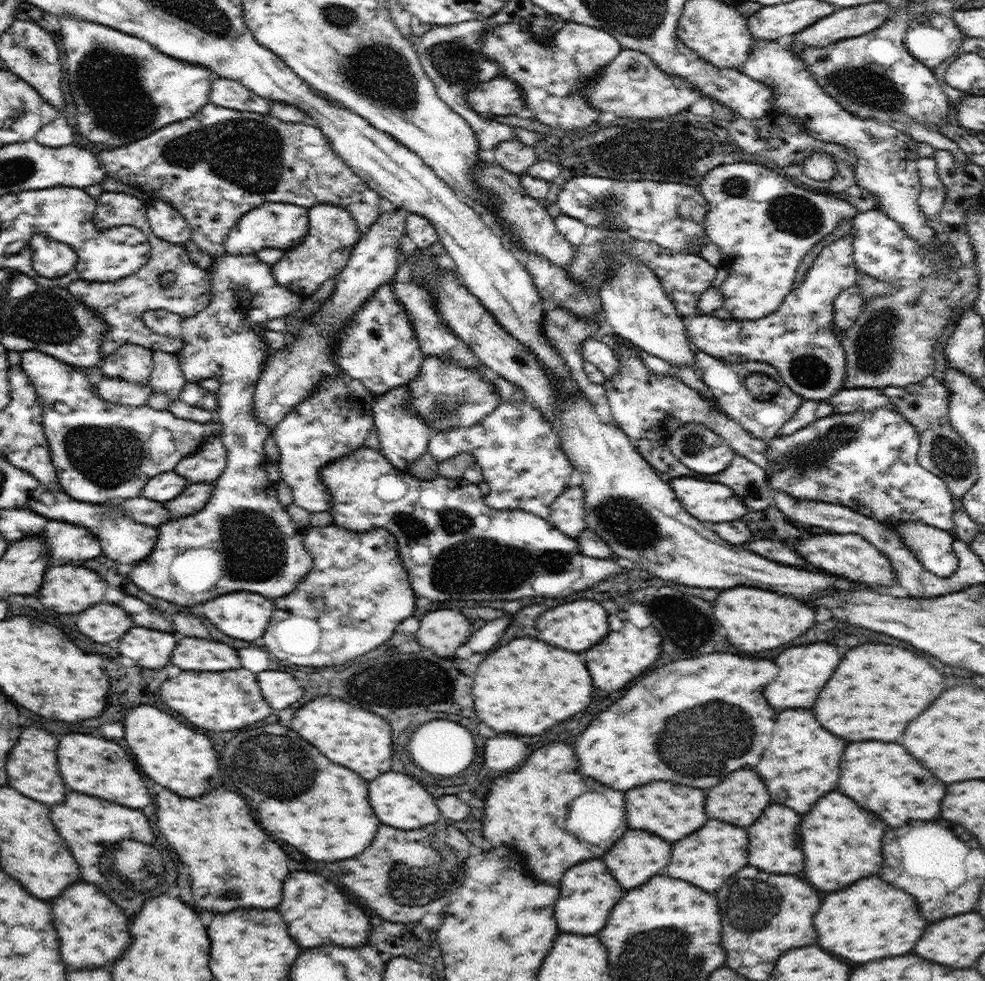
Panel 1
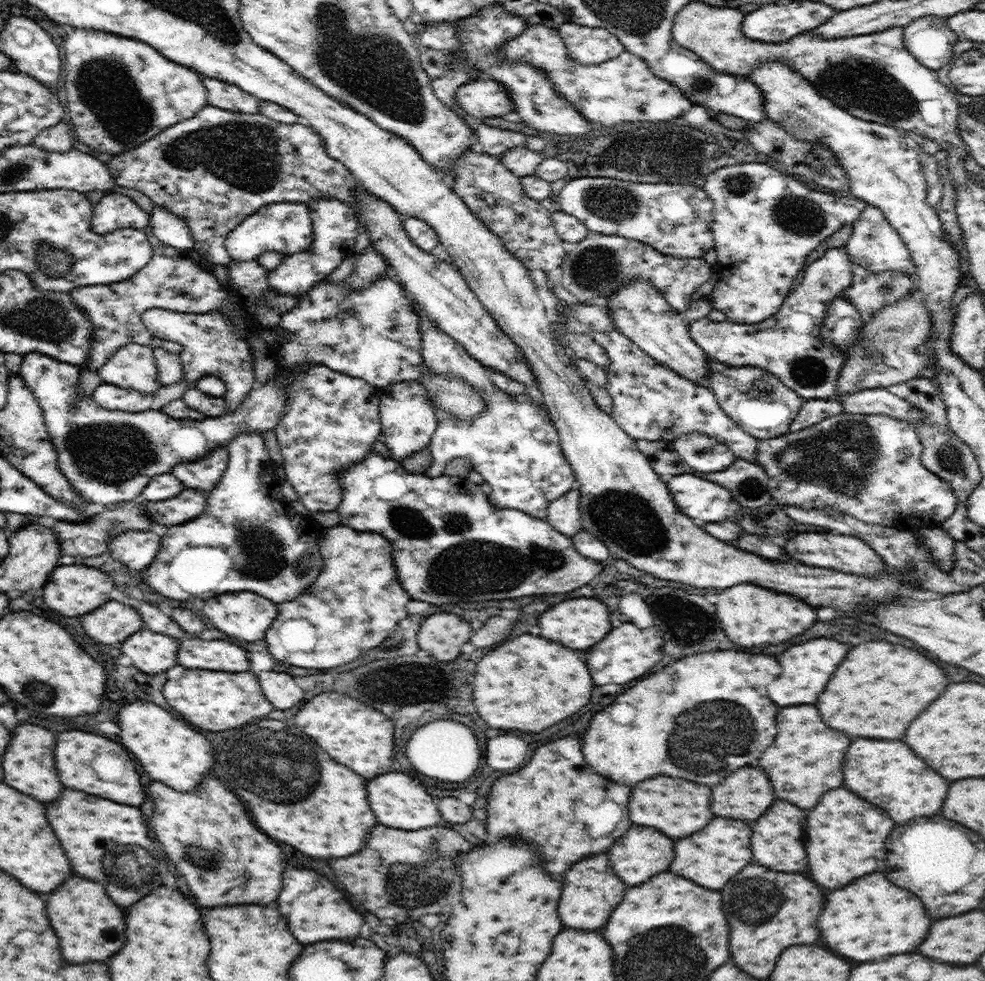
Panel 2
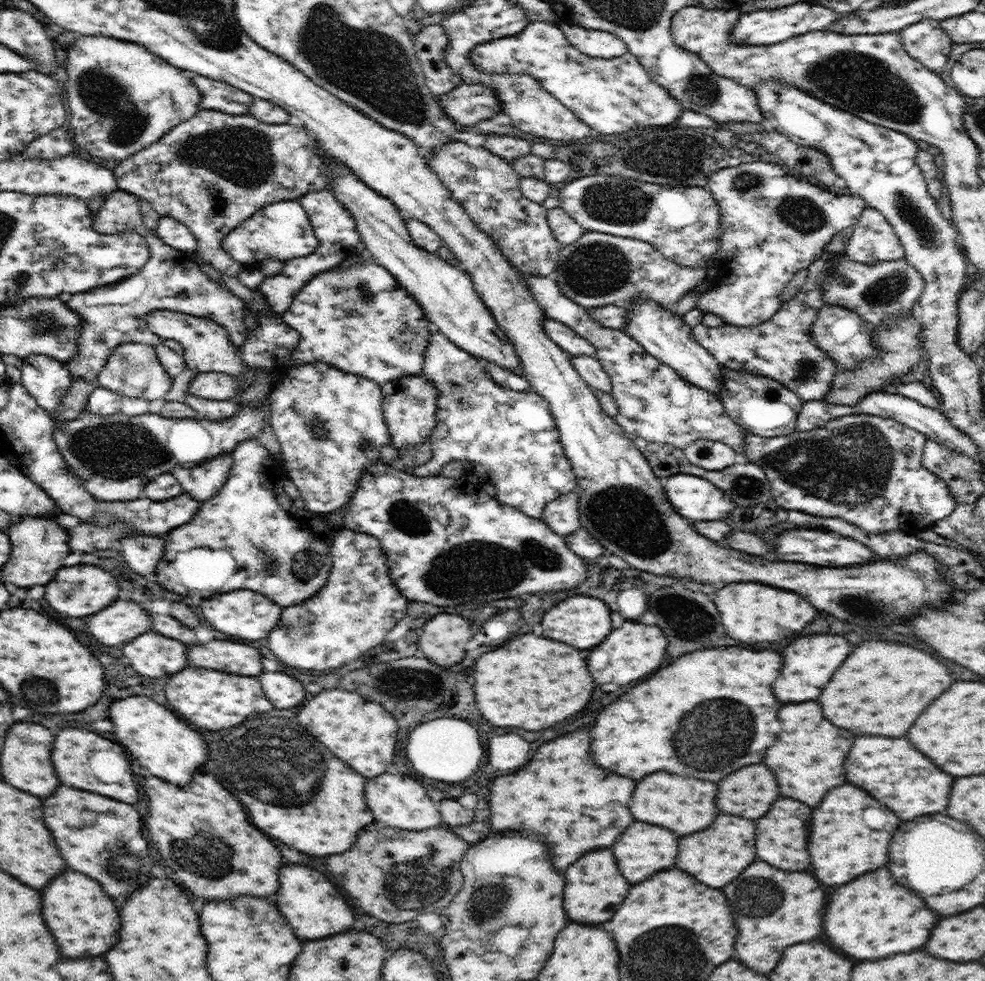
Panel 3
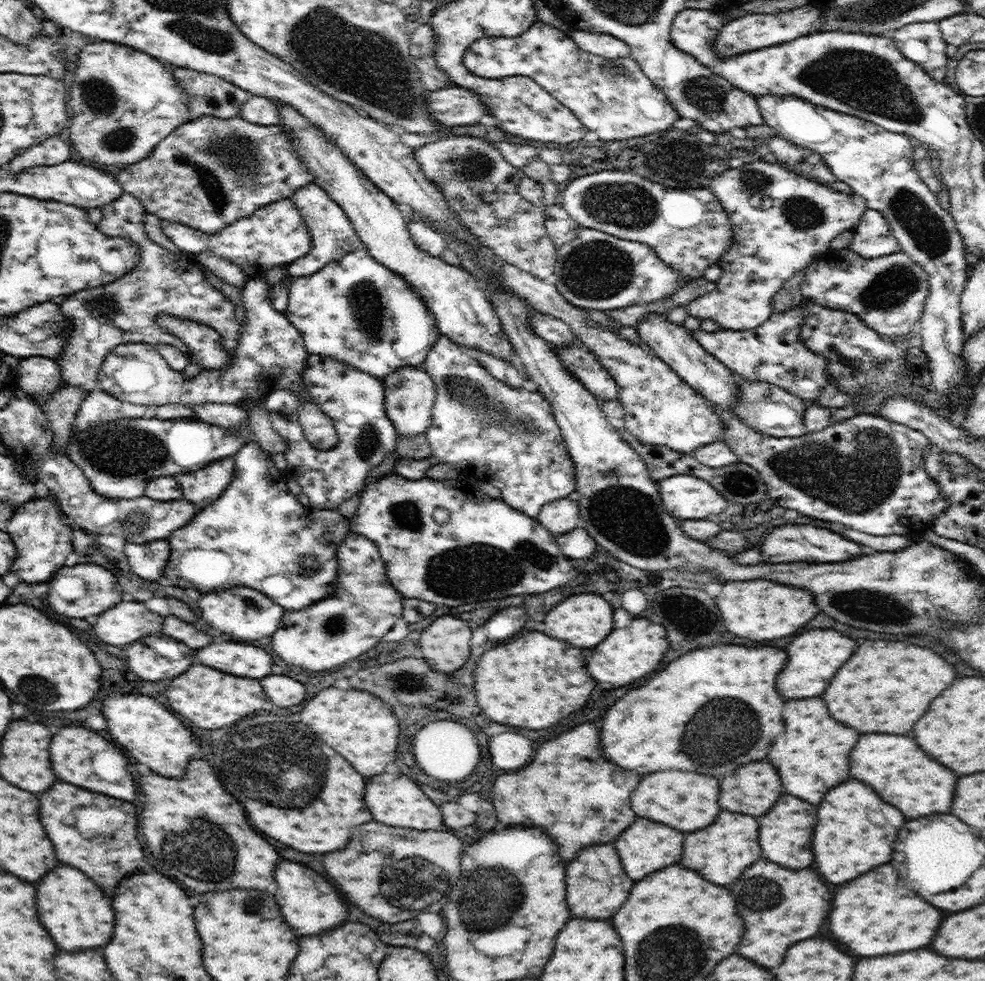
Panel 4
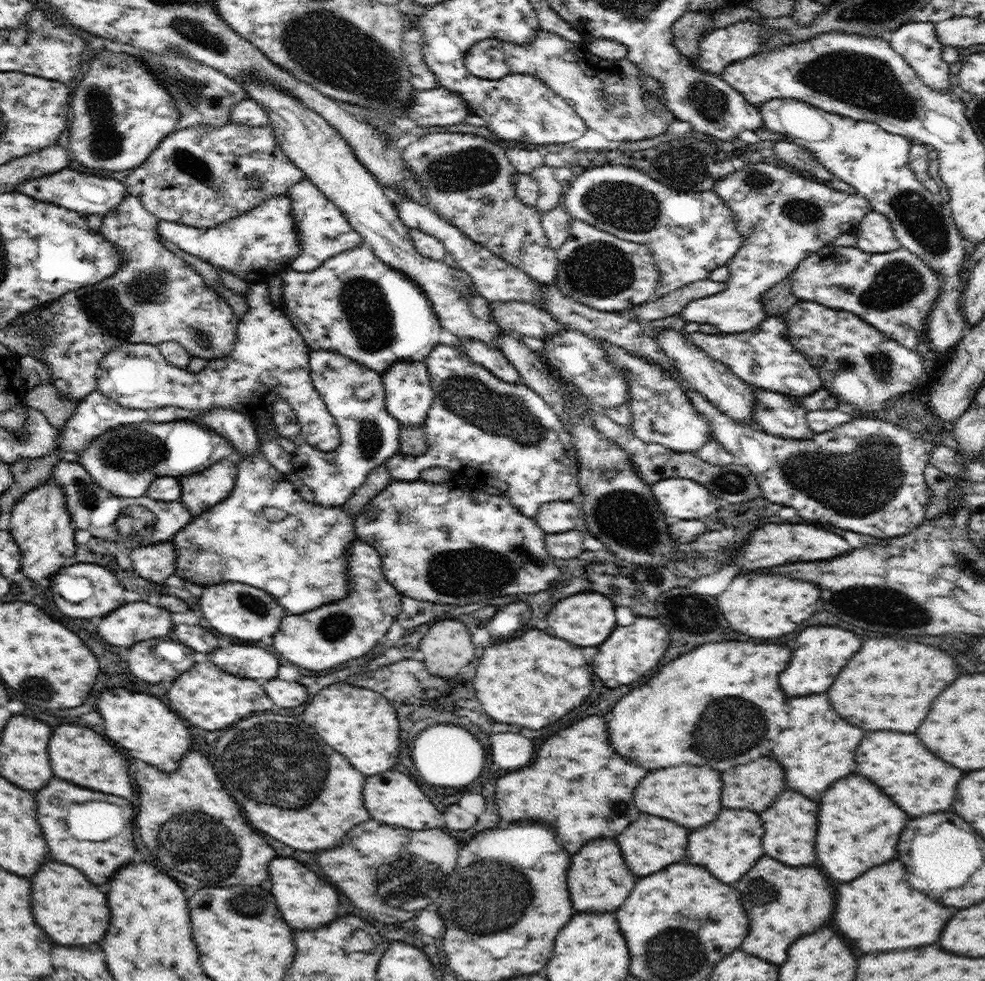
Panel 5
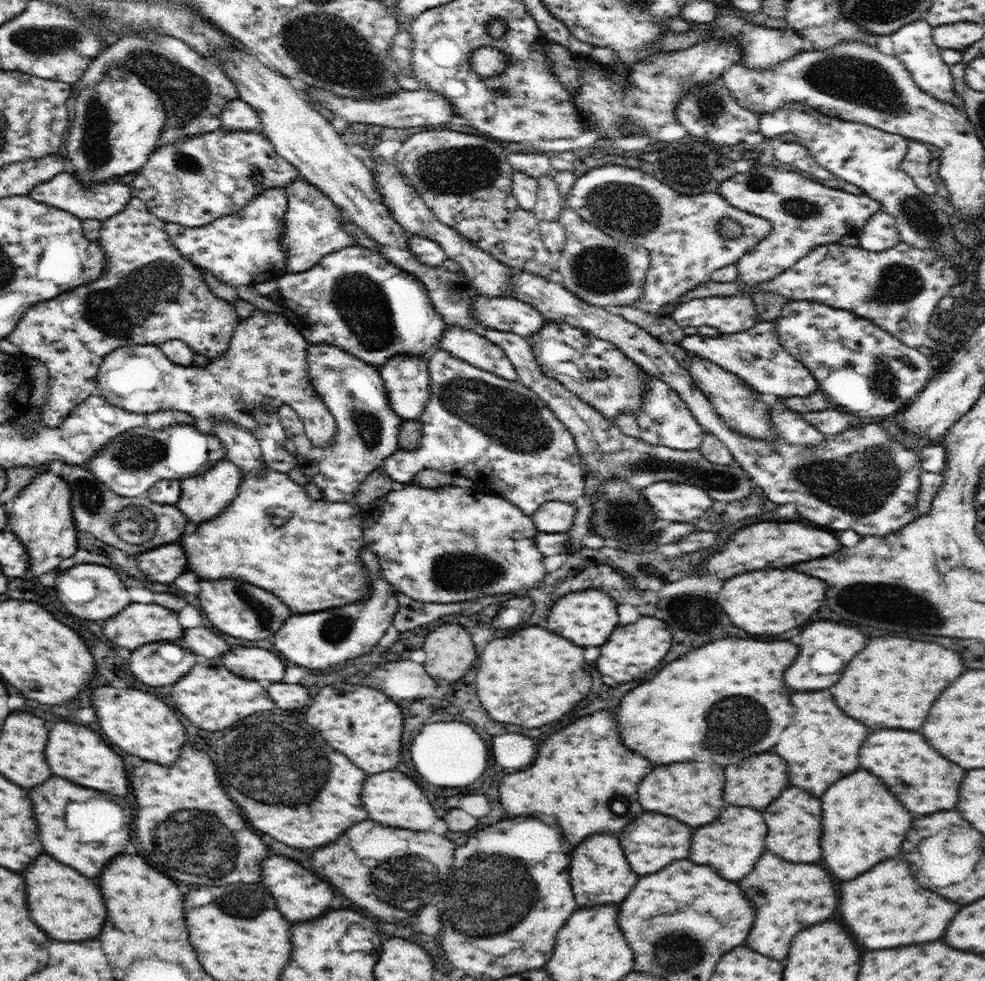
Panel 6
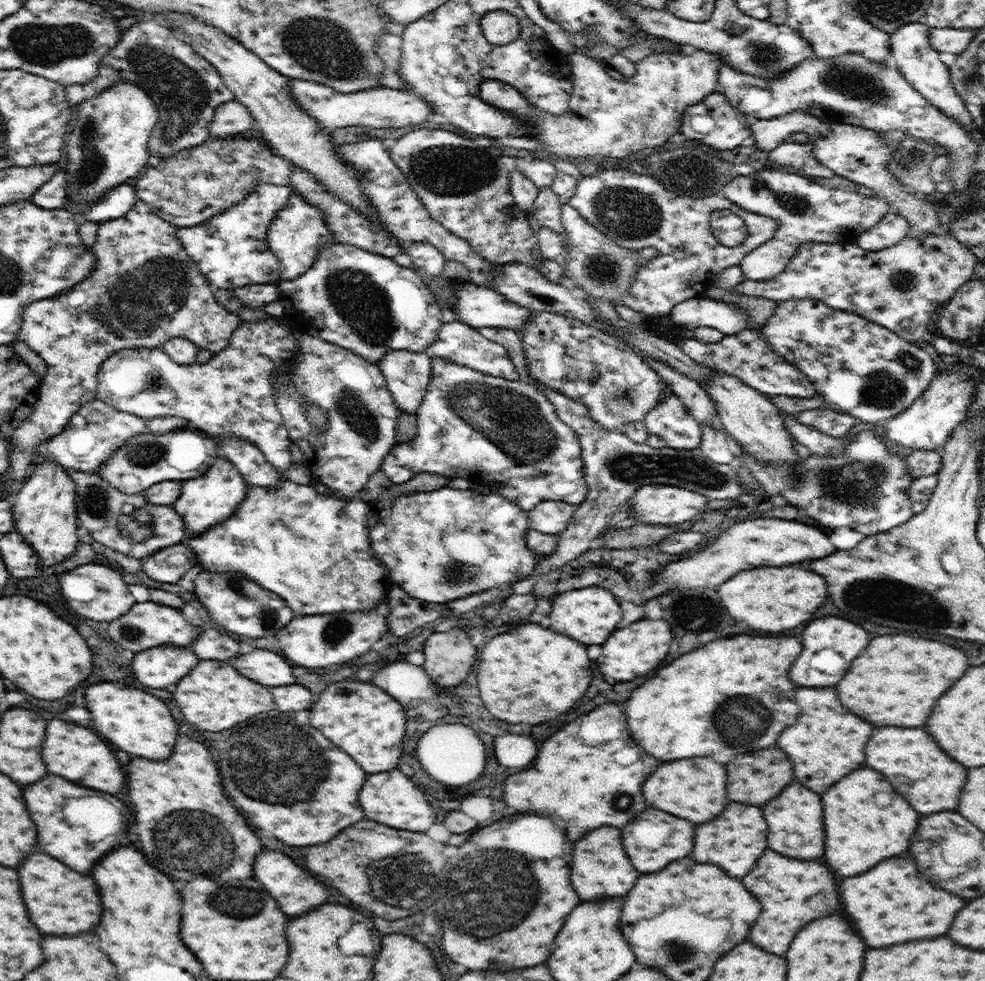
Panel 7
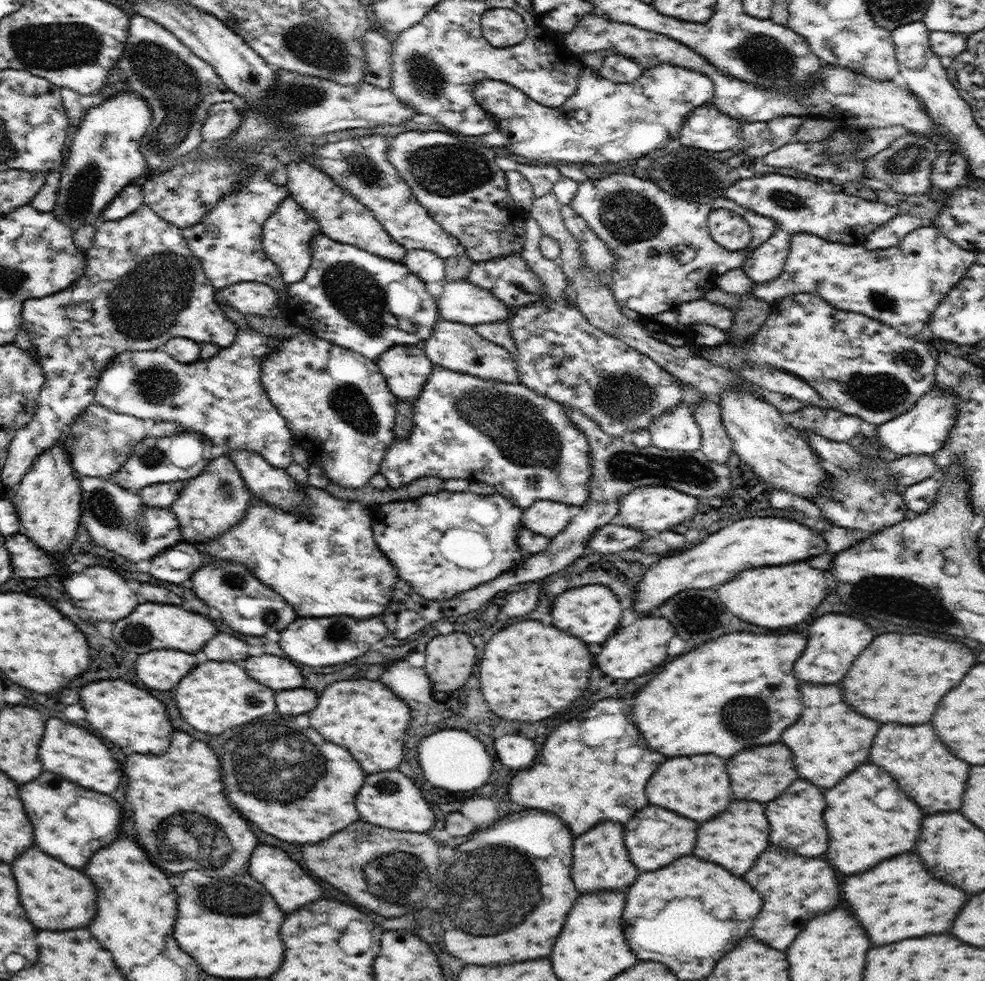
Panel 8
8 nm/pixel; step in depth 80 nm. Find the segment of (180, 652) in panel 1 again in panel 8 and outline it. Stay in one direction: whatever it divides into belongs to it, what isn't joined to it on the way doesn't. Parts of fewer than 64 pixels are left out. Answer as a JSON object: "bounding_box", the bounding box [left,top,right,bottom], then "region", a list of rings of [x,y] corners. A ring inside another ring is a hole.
{"bounding_box":[246,656,304,690],"region":[[[252,656],[246,660],[246,672],[256,678],[260,684],[272,688],[272,690],[284,690],[284,688],[298,688],[304,684],[304,676],[300,674],[300,668],[292,662],[278,658],[278,656]]]}

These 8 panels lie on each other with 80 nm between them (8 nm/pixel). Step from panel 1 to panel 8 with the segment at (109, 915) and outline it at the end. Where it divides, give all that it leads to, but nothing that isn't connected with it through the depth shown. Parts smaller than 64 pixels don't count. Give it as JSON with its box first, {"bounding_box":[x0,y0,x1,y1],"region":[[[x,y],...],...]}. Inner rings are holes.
{"bounding_box":[12,848,96,930],"region":[[[28,848],[14,860],[12,872],[18,882],[22,906],[36,928],[72,930],[86,926],[96,916],[96,888],[82,870],[70,868],[38,848]]]}

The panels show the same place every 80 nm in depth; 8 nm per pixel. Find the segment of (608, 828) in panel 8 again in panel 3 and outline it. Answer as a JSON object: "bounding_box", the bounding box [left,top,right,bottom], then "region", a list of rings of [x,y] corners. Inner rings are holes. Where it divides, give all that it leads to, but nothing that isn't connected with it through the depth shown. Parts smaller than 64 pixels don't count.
{"bounding_box":[564,848,630,924],"region":[[[606,848],[606,850],[588,852],[568,868],[564,910],[572,922],[602,924],[614,916],[620,902],[624,902],[624,898],[628,896],[628,890],[630,890],[630,882],[624,880],[624,876],[620,874],[612,850]],[[610,902],[614,902],[614,904],[610,904]]]}

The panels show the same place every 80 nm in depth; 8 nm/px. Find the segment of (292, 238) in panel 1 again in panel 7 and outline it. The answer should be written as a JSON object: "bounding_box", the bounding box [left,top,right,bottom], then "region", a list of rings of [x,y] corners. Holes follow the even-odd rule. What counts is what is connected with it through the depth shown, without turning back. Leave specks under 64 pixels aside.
{"bounding_box":[176,184,289,289],"region":[[[260,184],[254,188],[252,194],[248,194],[240,204],[234,204],[232,208],[220,212],[220,214],[205,220],[202,224],[193,227],[177,227],[176,238],[180,240],[182,248],[188,256],[196,261],[199,271],[209,280],[214,289],[238,288],[247,284],[278,284],[282,278],[278,258],[268,248],[268,229],[271,220],[284,208],[288,201],[289,186],[276,184]]]}

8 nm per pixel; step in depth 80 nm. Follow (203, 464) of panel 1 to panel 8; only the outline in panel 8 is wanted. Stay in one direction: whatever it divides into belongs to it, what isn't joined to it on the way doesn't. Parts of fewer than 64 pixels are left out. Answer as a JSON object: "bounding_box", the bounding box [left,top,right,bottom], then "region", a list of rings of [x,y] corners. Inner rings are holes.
{"bounding_box":[171,452,253,544],"region":[[[216,452],[212,464],[208,464],[198,476],[185,482],[171,509],[177,516],[183,540],[197,544],[217,538],[236,526],[245,517],[252,498],[253,495],[234,461],[228,454]]]}

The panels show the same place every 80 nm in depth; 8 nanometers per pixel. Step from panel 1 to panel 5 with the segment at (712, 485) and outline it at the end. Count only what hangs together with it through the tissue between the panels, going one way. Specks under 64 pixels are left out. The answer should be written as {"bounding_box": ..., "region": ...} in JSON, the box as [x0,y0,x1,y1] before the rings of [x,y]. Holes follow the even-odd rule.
{"bounding_box":[650,477,720,521],"region":[[[668,477],[650,487],[657,505],[666,517],[708,521],[710,518],[706,516],[716,512],[720,506],[717,496],[691,478]]]}

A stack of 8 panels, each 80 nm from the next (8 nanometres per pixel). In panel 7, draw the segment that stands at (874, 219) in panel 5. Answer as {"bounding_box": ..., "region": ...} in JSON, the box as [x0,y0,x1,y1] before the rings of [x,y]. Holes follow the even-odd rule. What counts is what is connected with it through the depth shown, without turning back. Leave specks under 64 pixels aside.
{"bounding_box":[855,211,910,251],"region":[[[890,211],[880,222],[876,223],[876,226],[862,232],[855,242],[860,248],[869,251],[896,246],[908,235],[910,225],[904,216],[898,216]]]}

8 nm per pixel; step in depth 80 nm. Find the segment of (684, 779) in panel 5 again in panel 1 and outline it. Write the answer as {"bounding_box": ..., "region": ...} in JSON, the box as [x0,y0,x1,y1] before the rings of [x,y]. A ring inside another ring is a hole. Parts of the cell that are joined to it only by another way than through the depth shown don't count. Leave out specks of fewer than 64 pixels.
{"bounding_box":[626,780,708,842],"region":[[[654,780],[640,788],[632,788],[626,792],[628,824],[630,824],[630,828],[642,828],[660,838],[666,838],[668,842],[676,842],[708,822],[708,816],[704,810],[704,800],[706,800],[706,792],[700,788]]]}

